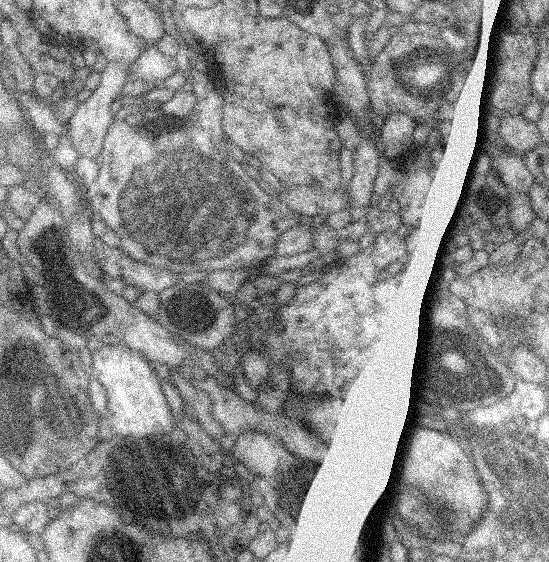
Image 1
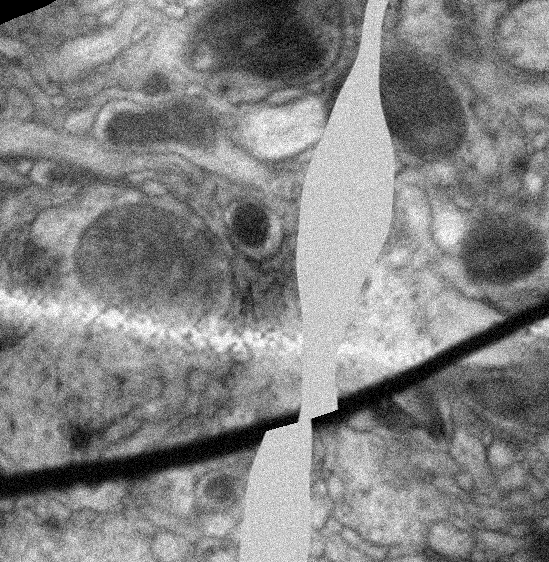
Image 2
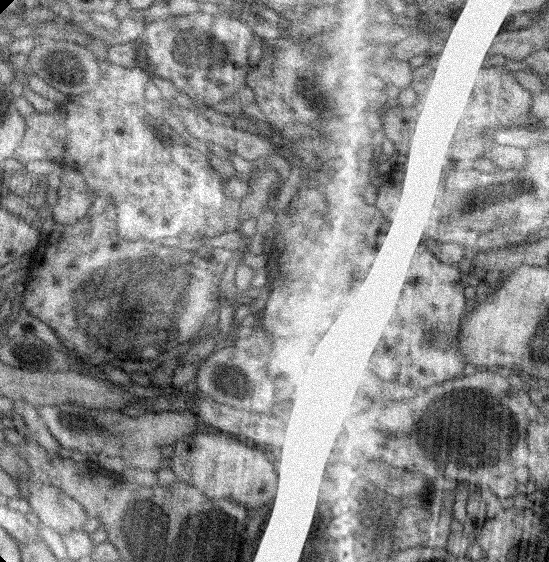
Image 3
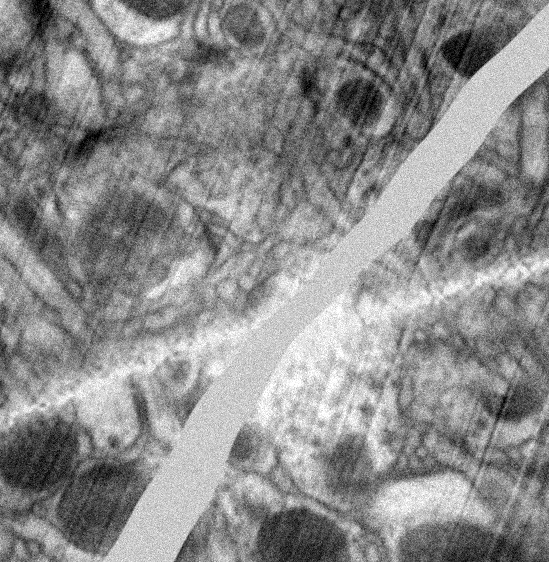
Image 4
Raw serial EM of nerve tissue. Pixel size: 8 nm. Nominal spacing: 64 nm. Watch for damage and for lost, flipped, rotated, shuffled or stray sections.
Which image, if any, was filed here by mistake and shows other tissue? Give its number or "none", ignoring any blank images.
none

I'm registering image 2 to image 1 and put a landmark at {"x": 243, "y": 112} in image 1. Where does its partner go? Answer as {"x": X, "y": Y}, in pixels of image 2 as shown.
{"x": 47, "y": 344}

